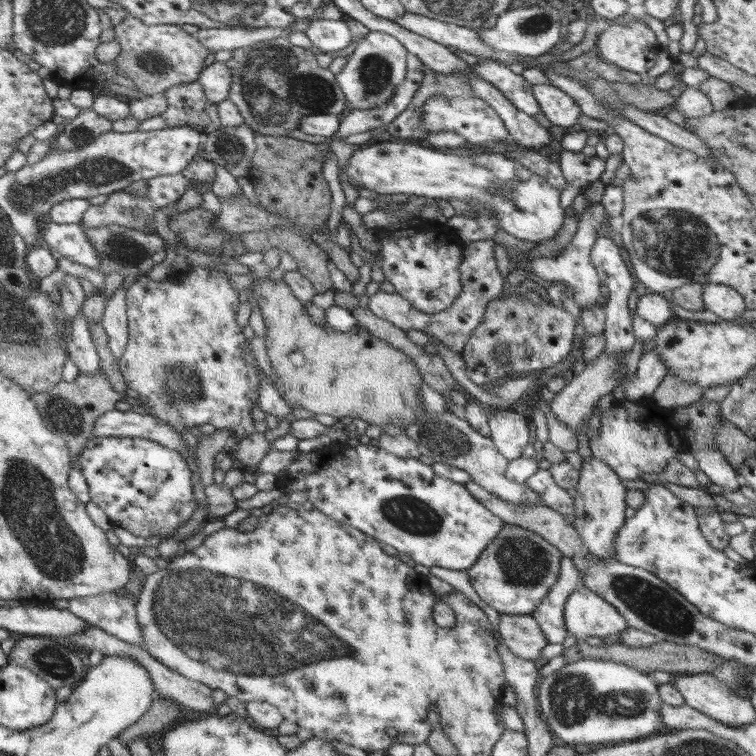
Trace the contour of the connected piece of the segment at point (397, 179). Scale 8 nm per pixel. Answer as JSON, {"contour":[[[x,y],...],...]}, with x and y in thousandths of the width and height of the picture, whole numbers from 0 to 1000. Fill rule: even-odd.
{"contour":[[[530,187],[493,188],[479,193],[460,210],[455,221],[458,234],[468,249],[481,247],[500,257],[540,257],[544,259],[565,259],[570,263],[632,265],[640,275],[648,278],[653,288],[659,288],[661,299],[677,310],[680,315],[701,320],[729,317],[735,313],[749,279],[741,271],[742,253],[730,247],[722,234],[706,229],[685,213],[669,208],[664,200],[634,205],[606,200],[586,200],[536,190]]]}

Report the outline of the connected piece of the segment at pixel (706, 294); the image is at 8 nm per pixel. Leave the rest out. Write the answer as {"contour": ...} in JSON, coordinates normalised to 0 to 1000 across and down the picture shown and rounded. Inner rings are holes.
{"contour":[[[931,376],[929,397],[934,409],[962,425],[979,425],[987,410],[981,390],[955,376]]]}

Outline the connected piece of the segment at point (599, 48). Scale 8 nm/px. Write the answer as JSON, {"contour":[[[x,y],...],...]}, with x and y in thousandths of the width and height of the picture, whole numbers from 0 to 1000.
{"contour":[[[847,26],[832,32],[813,32],[796,41],[788,54],[788,69],[798,77],[839,97],[857,97],[873,66],[865,42]]]}

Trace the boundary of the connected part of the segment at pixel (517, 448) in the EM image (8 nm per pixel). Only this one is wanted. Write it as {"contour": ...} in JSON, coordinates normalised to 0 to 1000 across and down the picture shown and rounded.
{"contour":[[[642,536],[647,578],[656,595],[672,610],[690,603],[690,597],[701,586],[701,567],[696,553],[688,546],[671,540],[655,540]]]}

